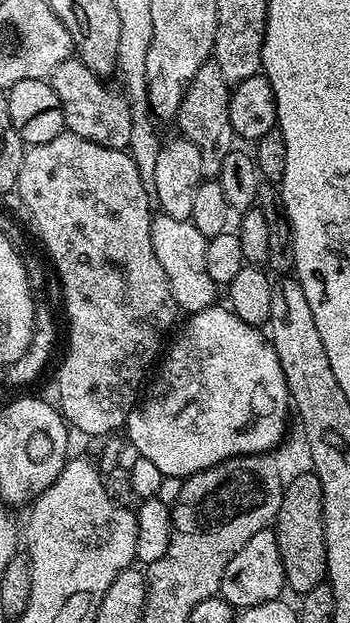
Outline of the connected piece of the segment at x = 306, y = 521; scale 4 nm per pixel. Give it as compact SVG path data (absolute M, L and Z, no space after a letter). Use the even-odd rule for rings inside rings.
M305 469L301 475L289 478L285 482L282 501L278 505L278 513L274 520L274 530L278 541L278 553L284 566L287 590L297 591L297 596L303 597L307 591L328 578L322 481L318 481L315 471Z

